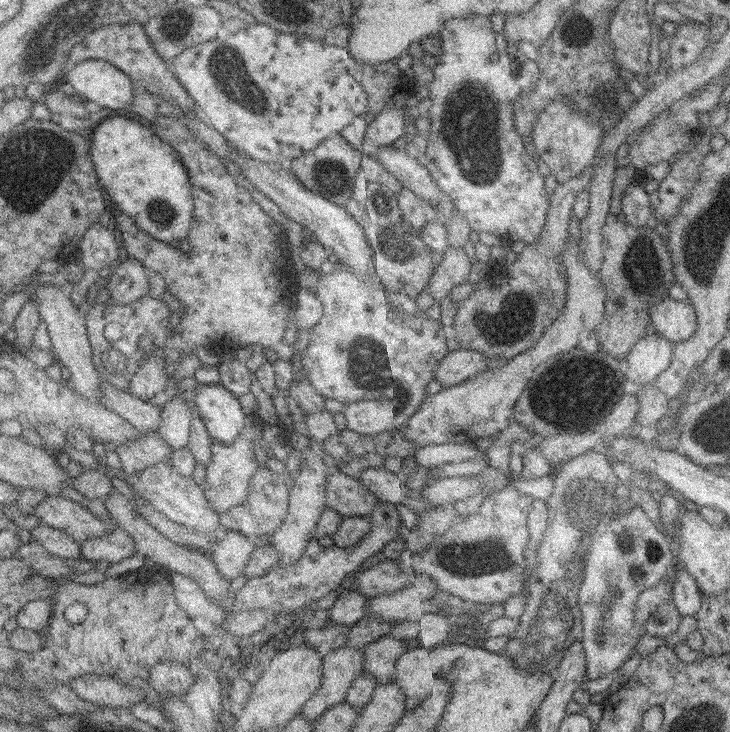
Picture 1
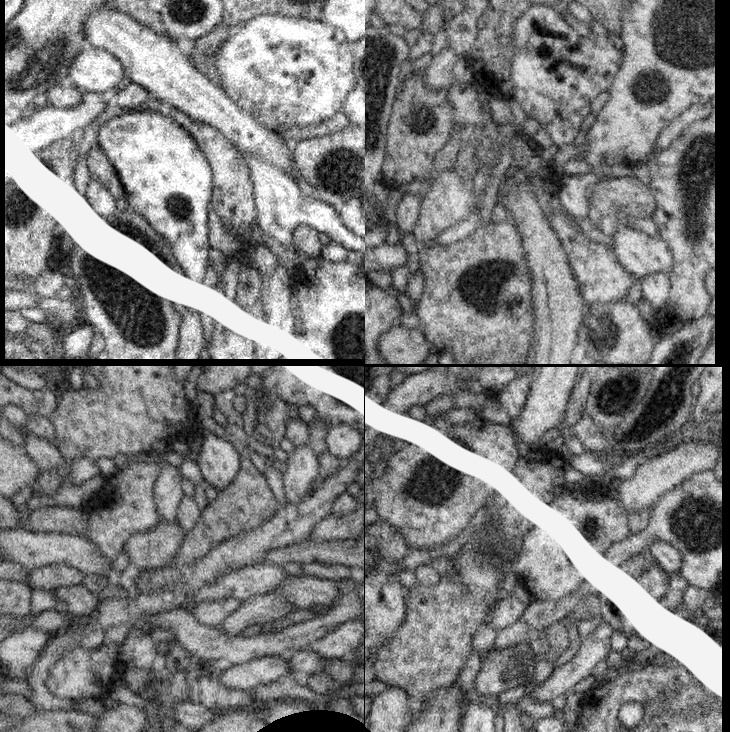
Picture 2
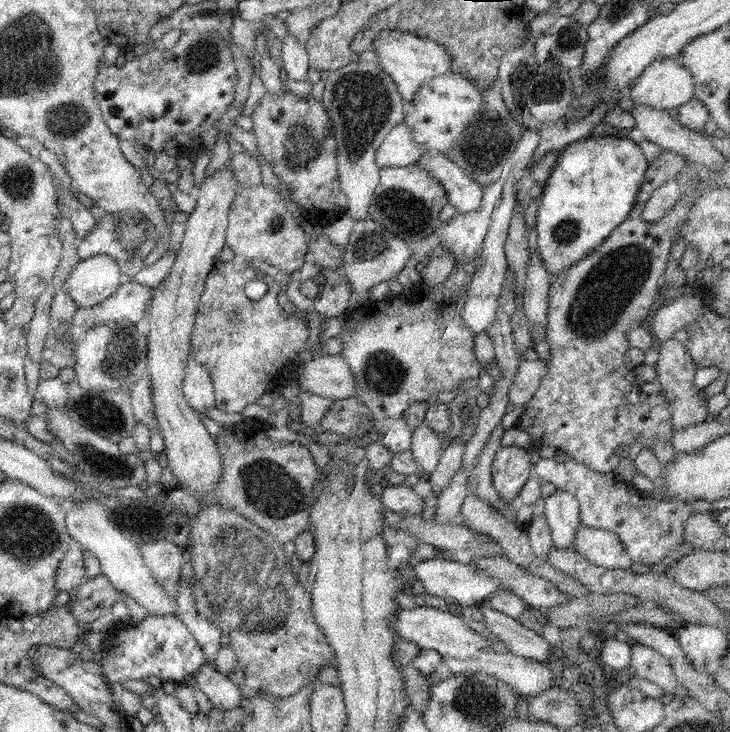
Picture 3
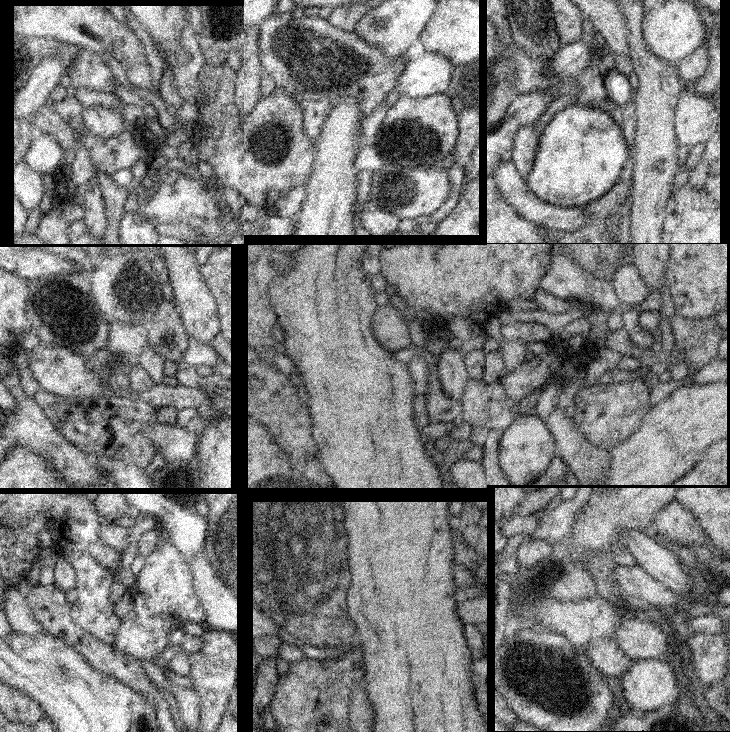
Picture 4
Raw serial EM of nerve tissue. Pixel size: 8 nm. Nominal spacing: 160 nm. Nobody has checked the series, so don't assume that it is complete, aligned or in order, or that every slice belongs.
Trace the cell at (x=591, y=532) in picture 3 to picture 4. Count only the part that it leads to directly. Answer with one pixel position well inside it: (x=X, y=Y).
(x=682, y=527)

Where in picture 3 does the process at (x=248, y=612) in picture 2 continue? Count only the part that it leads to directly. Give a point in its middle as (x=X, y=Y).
(x=520, y=641)

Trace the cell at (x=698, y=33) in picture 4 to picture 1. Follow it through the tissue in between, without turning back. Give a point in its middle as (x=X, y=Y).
(x=102, y=84)

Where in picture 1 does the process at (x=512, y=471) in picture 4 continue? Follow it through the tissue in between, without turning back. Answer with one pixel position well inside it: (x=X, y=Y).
(x=219, y=409)

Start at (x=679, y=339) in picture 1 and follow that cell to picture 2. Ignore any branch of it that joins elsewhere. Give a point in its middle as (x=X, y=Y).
(x=641, y=255)

